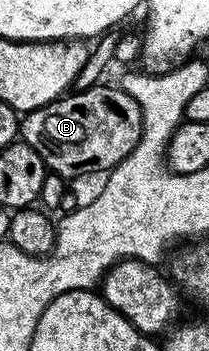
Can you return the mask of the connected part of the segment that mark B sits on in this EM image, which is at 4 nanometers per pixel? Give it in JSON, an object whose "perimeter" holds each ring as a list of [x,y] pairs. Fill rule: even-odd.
{"perimeter":[[[116,84],[104,85],[76,90],[42,108],[29,110],[21,117],[19,137],[42,156],[51,173],[60,174],[65,180],[79,174],[103,175],[130,156],[132,149],[139,144],[145,133],[141,103]]]}

